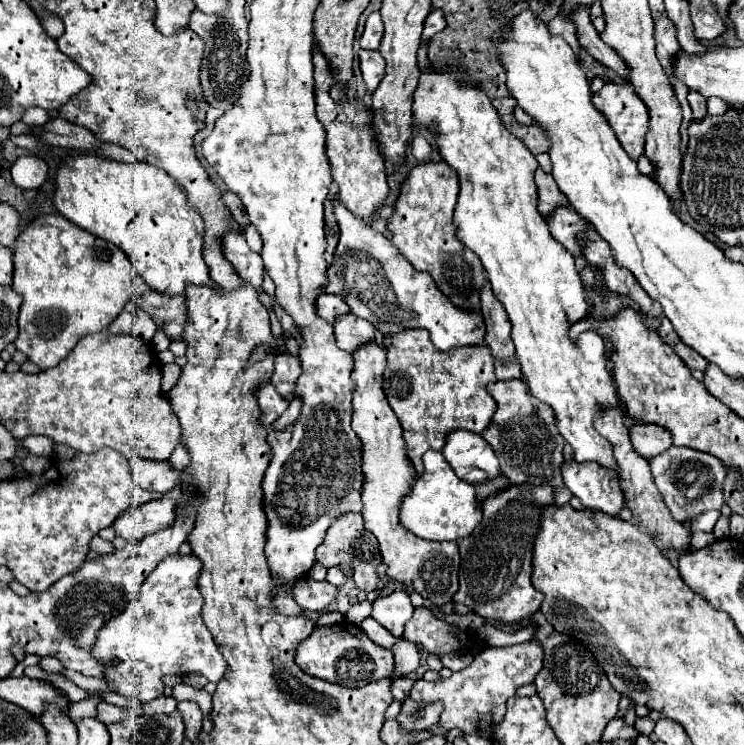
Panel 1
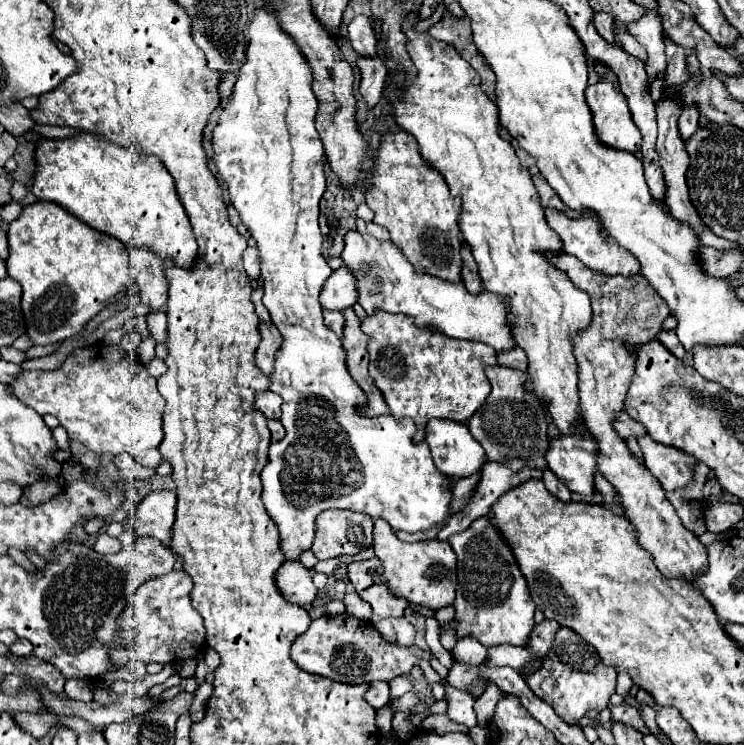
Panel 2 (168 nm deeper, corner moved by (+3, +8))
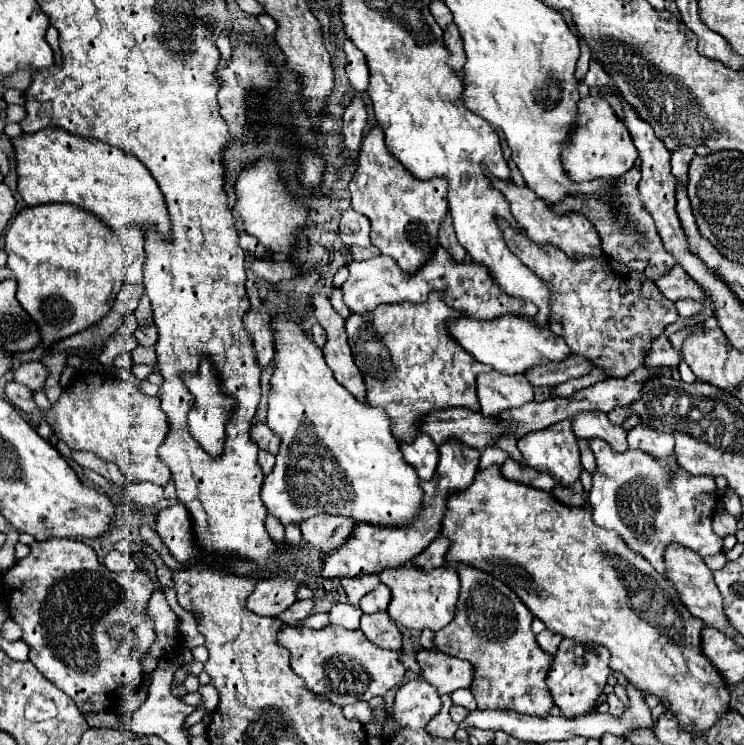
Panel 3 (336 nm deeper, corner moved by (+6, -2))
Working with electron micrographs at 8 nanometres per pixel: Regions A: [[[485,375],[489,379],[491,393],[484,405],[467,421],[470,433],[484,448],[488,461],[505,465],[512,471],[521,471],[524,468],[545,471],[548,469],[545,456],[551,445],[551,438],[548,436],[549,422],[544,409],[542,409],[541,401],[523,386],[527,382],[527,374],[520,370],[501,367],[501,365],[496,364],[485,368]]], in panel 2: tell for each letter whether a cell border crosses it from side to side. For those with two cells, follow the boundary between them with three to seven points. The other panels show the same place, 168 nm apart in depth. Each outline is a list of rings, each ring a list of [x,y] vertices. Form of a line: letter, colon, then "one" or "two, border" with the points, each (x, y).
A: one

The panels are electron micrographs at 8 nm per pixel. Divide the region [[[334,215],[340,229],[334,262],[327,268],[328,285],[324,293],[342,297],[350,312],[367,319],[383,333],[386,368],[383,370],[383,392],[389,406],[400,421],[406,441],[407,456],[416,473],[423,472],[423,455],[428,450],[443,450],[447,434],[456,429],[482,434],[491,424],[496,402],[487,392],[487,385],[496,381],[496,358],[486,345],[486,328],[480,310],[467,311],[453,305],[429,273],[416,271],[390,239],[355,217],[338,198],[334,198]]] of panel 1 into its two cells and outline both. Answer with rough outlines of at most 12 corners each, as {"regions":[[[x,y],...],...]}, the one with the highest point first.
{"regions":[[[337,197],[324,293],[383,334],[425,329],[441,351],[486,344],[453,305]],[[425,329],[383,337],[383,392],[414,471],[496,402],[486,344],[438,350]]]}

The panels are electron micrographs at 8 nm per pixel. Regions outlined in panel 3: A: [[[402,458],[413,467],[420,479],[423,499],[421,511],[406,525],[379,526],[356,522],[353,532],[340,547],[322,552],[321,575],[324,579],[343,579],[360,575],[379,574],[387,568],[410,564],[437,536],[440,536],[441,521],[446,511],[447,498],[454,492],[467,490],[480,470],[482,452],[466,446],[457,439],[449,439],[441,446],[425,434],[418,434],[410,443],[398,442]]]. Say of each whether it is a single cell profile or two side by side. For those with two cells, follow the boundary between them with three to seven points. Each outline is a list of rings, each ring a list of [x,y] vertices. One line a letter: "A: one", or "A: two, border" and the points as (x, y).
A: two, border (438, 446), (438, 460), (433, 476), (426, 480), (420, 480)

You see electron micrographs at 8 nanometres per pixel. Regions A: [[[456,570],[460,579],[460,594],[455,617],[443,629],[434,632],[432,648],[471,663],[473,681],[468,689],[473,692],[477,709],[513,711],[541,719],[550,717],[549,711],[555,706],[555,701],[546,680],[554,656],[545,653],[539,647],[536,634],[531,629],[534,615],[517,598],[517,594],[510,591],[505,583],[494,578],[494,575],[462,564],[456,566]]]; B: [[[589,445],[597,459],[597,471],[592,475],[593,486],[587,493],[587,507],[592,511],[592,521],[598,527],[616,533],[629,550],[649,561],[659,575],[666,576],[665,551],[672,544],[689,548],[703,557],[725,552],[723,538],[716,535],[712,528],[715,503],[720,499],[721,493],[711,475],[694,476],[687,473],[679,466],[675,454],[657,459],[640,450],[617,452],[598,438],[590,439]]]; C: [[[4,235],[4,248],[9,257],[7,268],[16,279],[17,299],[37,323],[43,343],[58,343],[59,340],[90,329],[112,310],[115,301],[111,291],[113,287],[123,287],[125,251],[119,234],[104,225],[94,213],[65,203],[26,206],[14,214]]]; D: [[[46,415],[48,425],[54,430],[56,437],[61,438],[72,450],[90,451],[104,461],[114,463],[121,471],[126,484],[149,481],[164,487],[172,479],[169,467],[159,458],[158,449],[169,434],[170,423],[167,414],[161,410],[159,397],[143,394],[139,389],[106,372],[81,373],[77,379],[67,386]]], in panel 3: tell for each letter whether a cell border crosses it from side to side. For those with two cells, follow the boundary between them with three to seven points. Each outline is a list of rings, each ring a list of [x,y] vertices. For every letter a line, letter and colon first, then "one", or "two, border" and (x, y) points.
A: one
B: one
C: one
D: one

